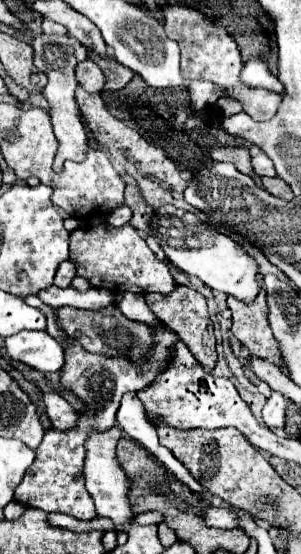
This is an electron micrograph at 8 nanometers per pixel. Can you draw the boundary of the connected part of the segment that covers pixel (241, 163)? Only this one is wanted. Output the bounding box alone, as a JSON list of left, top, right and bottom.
[211,148,261,184]

